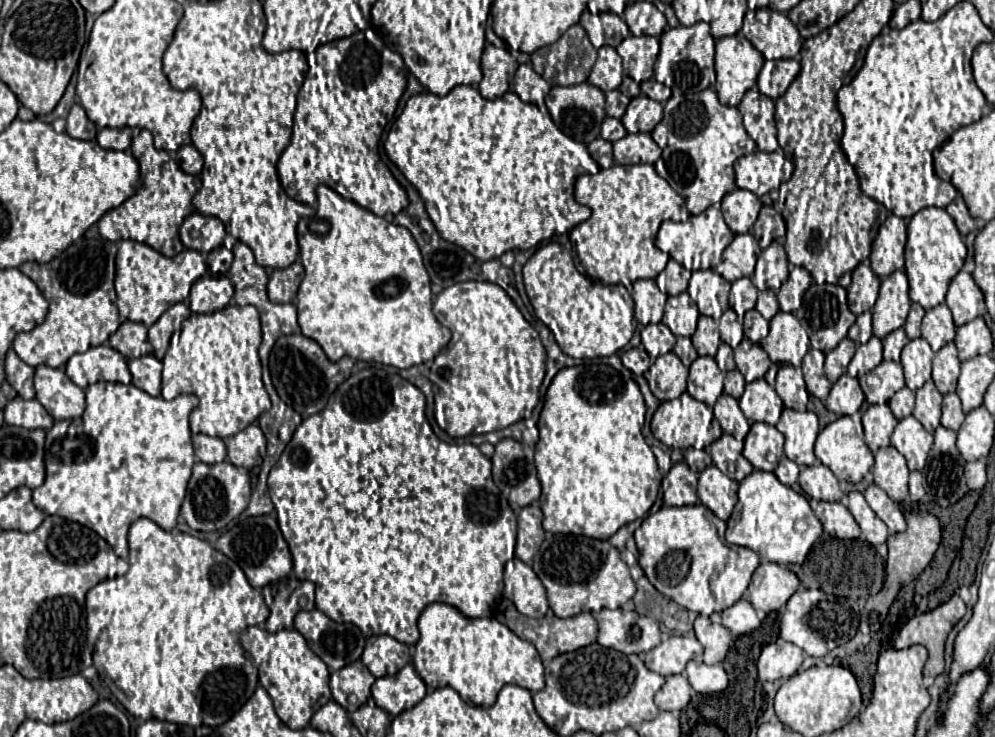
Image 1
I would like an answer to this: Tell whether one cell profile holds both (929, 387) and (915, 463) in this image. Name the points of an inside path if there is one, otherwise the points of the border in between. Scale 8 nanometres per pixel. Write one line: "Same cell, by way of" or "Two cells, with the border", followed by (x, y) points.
Two cells, with the border (912, 416), (914, 416), (918, 421), (920, 421), (920, 423), (924, 426), (924, 429), (928, 431), (928, 433), (933, 434)

